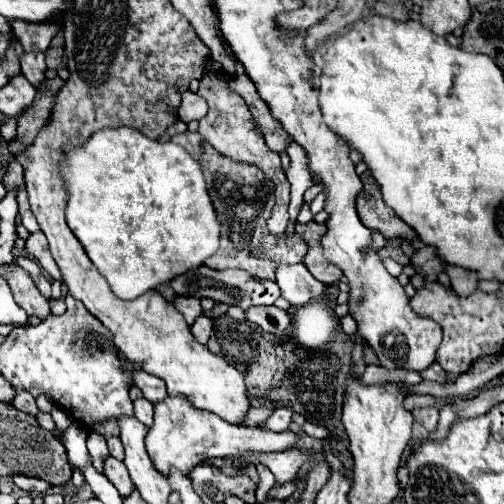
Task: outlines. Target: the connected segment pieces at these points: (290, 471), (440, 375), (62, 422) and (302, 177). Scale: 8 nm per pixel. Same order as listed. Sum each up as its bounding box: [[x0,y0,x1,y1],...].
[[236,449,308,485],[420,361,446,383],[52,407,72,431],[286,143,314,225]]

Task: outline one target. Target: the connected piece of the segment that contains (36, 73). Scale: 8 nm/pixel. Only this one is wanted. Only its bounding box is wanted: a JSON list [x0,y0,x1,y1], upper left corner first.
[20,53,46,87]

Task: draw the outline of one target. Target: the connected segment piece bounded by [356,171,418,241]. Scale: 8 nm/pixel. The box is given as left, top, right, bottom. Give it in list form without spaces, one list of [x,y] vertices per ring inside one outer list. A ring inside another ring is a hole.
[[[366,171],[364,173],[364,191],[358,193],[358,215],[360,221],[376,233],[382,233],[386,239],[416,241],[418,235],[384,203],[380,185]]]

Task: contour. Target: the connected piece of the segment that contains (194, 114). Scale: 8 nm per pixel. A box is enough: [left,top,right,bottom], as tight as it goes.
[178,91,208,123]

